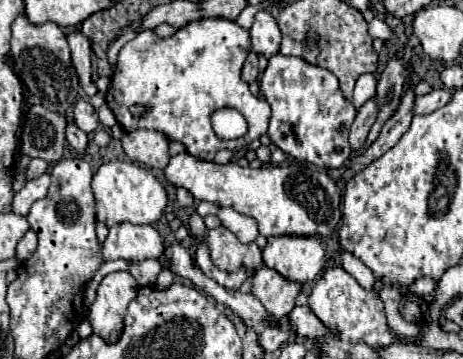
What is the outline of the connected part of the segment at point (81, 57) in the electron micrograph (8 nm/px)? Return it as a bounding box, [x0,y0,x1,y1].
[68,31,98,97]

